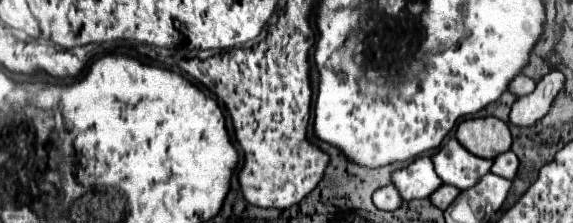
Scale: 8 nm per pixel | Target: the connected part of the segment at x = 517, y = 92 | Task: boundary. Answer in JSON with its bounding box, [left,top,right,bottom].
[510,74,536,98]

